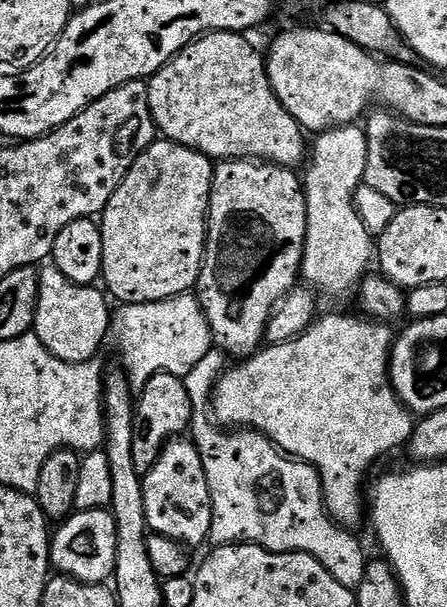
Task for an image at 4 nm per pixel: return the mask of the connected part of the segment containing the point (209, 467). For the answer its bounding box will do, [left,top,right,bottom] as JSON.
[182,347,366,590]

